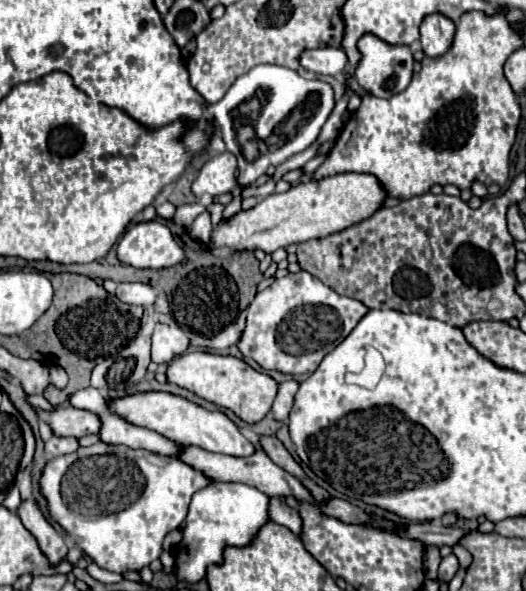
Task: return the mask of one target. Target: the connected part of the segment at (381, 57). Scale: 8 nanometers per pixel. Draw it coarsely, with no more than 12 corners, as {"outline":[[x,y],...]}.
{"outline":[[366,34],[356,80],[368,94],[390,98],[410,84],[408,46]]}

